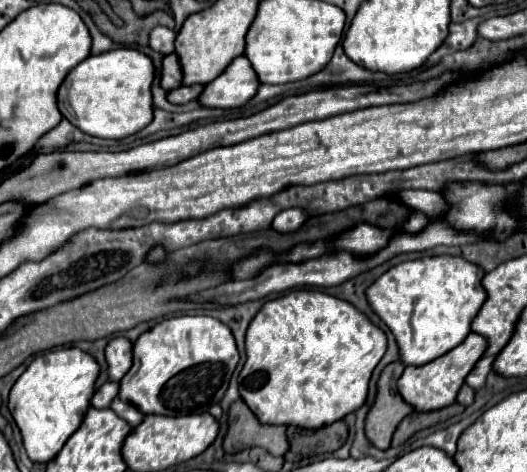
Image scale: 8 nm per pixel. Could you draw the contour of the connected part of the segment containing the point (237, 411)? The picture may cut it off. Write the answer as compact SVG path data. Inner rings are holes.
M237 399L229 409L229 431L223 447L227 453L237 453L253 445L265 447L271 455L285 455L289 449L283 425L261 425L245 401Z

